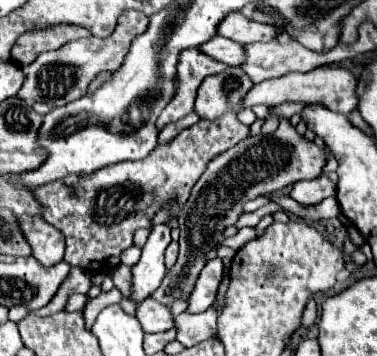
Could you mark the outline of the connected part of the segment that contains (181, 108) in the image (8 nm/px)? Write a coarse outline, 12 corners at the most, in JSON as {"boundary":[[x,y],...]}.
{"boundary":[[199,47],[181,51],[177,95],[159,129],[191,113],[201,81],[229,65]]}

